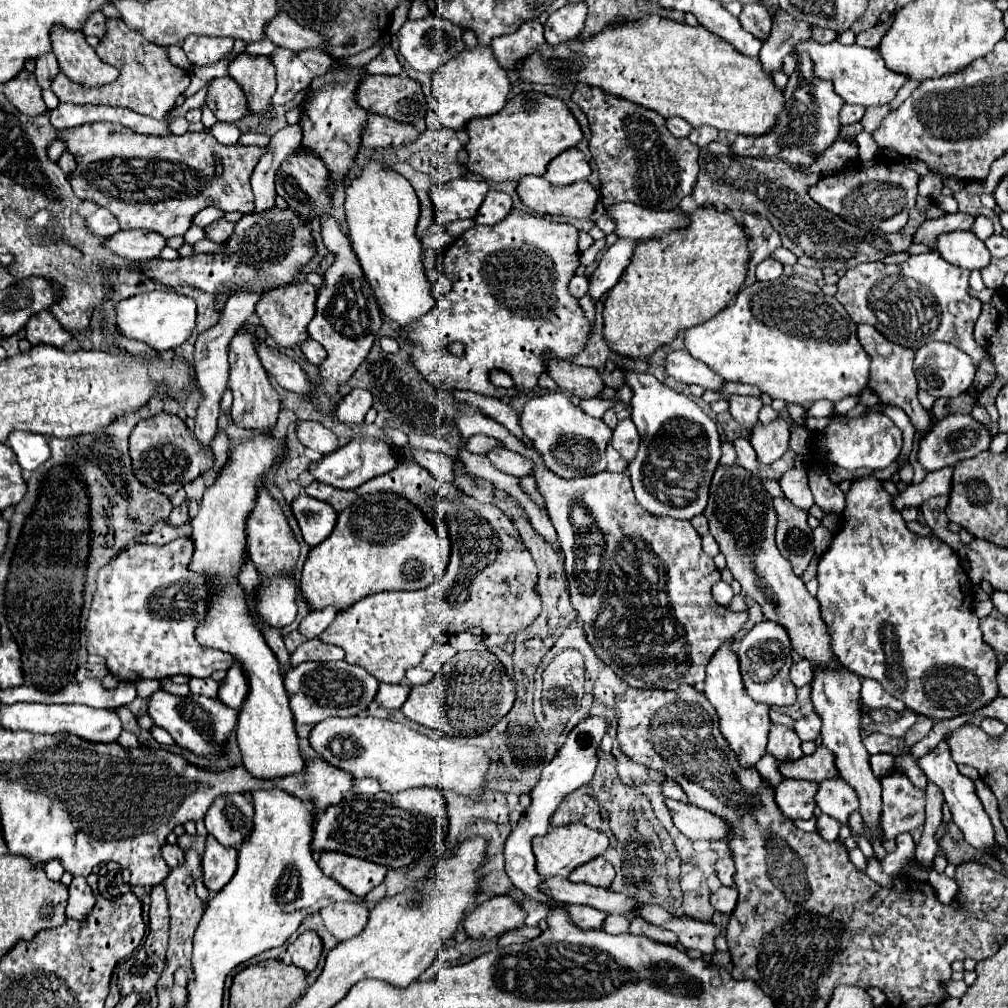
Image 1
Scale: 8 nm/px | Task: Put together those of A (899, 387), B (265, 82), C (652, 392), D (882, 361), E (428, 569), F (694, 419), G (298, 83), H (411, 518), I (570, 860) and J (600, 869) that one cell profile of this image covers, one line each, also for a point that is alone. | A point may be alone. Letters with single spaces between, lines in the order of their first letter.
A D
B
C F
E H
G
I
J

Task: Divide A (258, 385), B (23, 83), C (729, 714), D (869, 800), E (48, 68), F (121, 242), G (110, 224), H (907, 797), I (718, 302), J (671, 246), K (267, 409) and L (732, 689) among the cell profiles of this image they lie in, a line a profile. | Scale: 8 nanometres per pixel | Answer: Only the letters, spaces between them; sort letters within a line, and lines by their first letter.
A K
B
C L
D
E
F
G
H
I J

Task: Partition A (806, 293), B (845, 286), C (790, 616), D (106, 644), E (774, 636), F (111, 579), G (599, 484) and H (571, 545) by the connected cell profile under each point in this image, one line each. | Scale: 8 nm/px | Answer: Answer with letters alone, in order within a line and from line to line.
A
B
C
D F
E
G H

